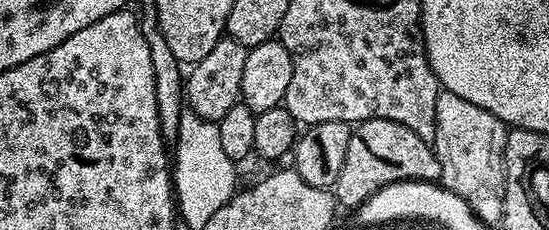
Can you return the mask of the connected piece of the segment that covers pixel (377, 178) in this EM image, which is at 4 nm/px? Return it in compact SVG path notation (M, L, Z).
M369 119L357 124L348 137L348 153L344 153L344 166L336 177L332 194L339 204L357 209L376 192L394 183L410 180L441 180L440 161L433 146L426 143L412 129L404 129L396 121Z

